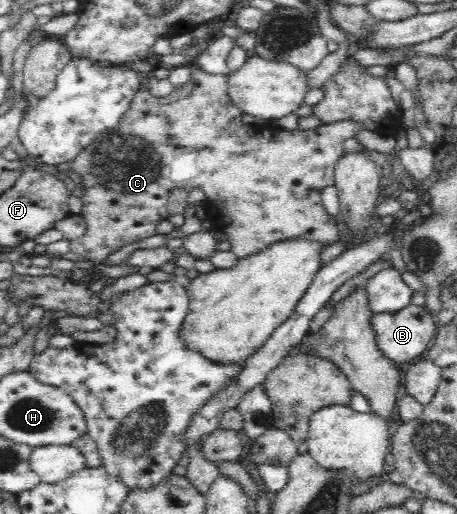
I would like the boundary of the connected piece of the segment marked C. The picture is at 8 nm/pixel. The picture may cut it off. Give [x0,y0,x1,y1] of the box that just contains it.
[69,67,366,263]

